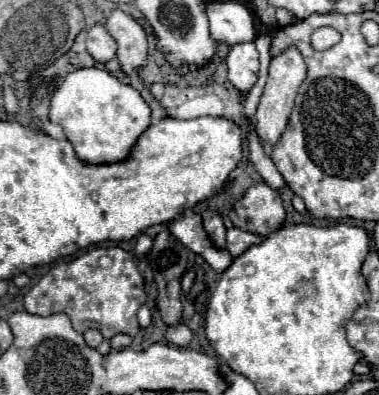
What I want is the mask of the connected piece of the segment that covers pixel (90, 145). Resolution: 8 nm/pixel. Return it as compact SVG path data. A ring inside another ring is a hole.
M104 69L70 73L50 99L50 121L64 129L76 155L86 163L114 163L128 155L130 145L148 129L150 109L136 89L120 83Z

